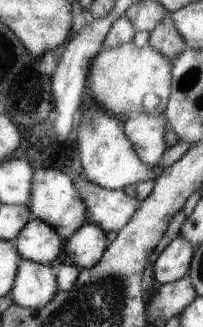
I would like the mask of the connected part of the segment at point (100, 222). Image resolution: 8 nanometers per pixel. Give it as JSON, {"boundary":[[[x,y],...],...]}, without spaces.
{"boundary":[[[84,174],[74,176],[74,182],[87,207],[86,222],[96,223],[106,233],[121,231],[142,206],[142,202],[126,195],[124,190],[105,189],[90,182]]]}

